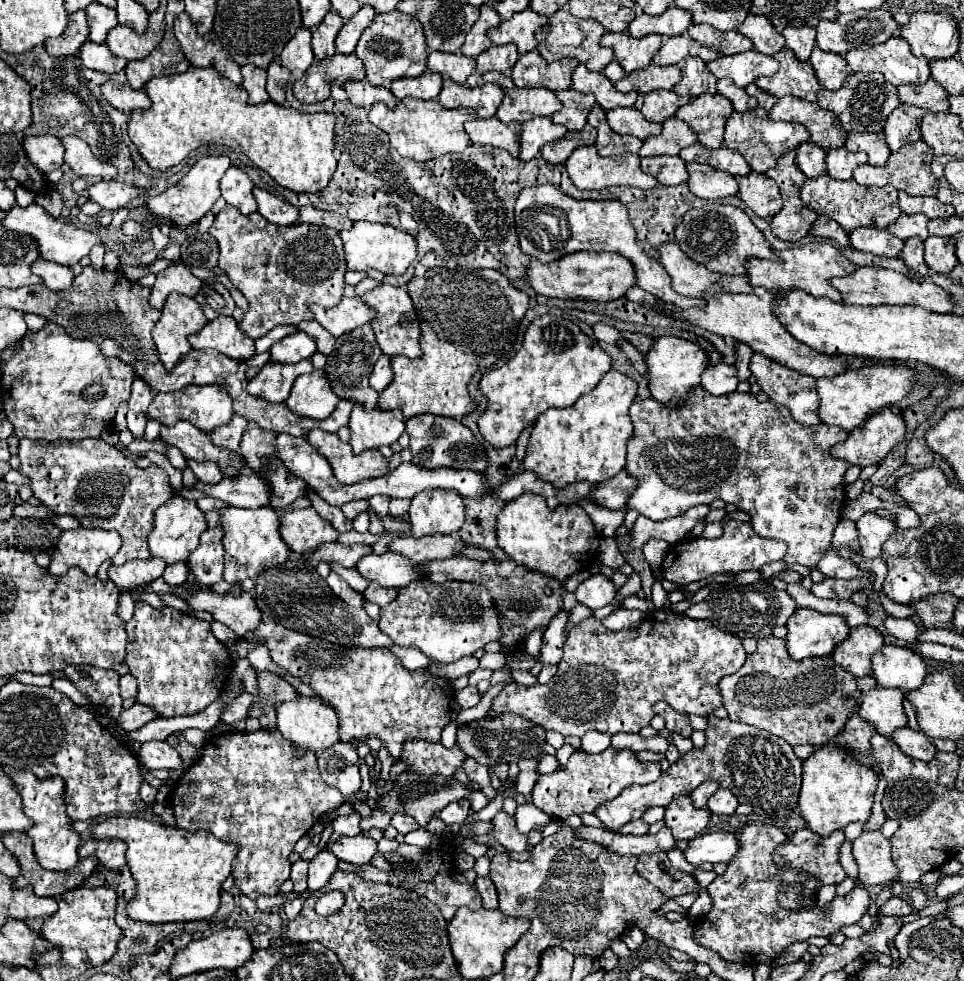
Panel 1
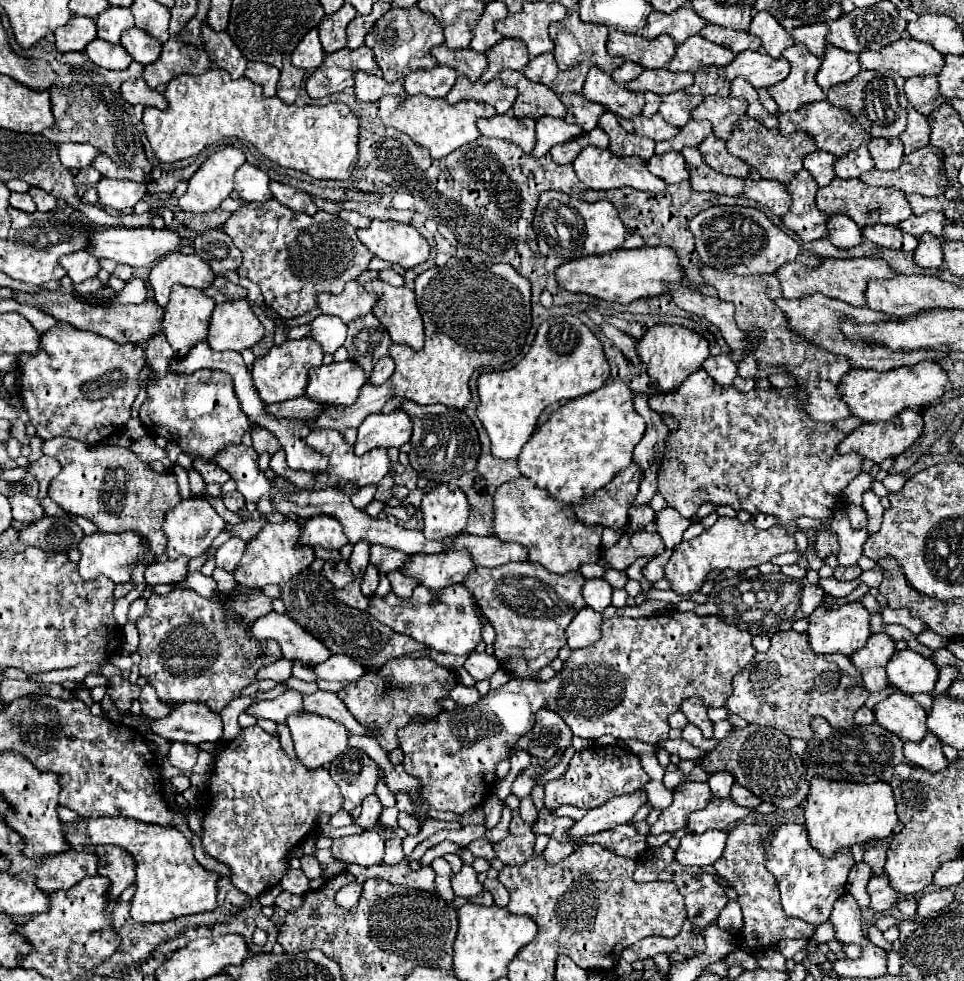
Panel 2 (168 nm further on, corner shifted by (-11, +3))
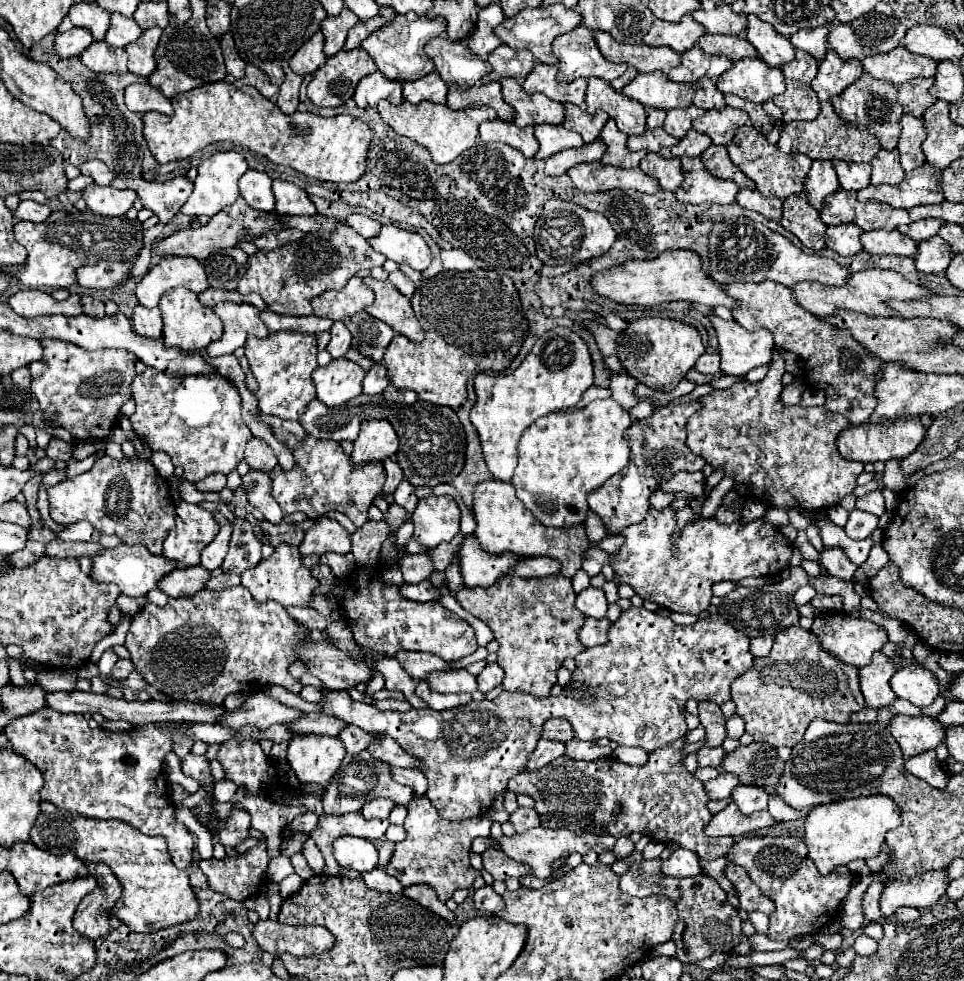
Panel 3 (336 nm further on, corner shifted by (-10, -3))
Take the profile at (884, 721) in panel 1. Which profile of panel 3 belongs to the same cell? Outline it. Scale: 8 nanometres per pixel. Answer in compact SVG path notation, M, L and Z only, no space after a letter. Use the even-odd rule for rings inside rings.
M894 715L890 721L890 733L902 747L906 759L938 747L944 739L944 727L936 719L926 715Z

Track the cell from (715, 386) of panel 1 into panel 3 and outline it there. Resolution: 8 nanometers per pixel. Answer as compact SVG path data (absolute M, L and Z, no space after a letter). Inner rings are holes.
M714 351L704 353L704 355L698 359L698 363L696 363L694 369L700 371L700 373L704 373L704 375L714 375L714 373L718 373L718 371L720 371L720 355L714 353Z

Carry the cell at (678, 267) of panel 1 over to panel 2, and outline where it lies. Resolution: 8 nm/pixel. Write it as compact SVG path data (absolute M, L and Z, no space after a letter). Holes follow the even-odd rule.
M703 267L701 273L709 281L709 285L717 289L719 299L735 305L737 309L735 321L739 321L743 329L763 329L763 333L759 333L759 349L755 351L755 359L759 367L765 369L771 365L787 365L787 371L795 371L793 377L797 379L797 387L805 389L809 395L807 403L801 403L801 407L807 409L807 413L815 421L833 423L833 421L851 417L851 409L847 407L847 403L841 399L841 393L839 393L839 383L851 371L851 363L847 361L847 357L837 357L817 345L811 345L807 339L803 339L789 327L789 319L775 305L775 301L783 297L781 283L775 275L741 277L741 275L723 273L711 267Z

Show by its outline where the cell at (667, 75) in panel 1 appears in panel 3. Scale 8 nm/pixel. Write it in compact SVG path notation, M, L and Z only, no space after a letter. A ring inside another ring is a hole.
M662 71L638 75L628 83L622 93L634 101L640 101L646 107L674 109L688 107L694 97L694 89L688 83L674 83Z

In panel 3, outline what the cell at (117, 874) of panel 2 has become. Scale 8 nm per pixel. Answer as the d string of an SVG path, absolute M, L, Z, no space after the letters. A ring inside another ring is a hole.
M92 863L90 875L98 879L98 887L80 901L74 913L74 929L98 941L110 933L110 907L122 897L122 885L106 863Z

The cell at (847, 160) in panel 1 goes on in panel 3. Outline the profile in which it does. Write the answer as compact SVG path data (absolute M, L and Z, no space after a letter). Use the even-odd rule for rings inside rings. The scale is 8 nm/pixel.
M836 159L834 169L838 173L840 187L846 191L860 191L870 185L872 167L868 163L846 163L846 161Z

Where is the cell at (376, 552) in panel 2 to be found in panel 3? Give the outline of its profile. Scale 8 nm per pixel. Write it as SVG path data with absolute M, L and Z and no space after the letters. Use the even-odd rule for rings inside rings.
M426 553L402 557L402 559L398 559L398 565L400 565L402 577L406 583L420 583L420 581L428 579L428 575L434 571Z

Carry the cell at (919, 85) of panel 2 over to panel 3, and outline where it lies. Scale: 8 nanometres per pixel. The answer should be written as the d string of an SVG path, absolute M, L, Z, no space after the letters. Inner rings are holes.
M918 77L914 81L908 81L904 85L898 85L898 101L904 107L904 113L922 117L926 107L932 107L936 103L936 99L930 95L930 85L934 83L934 79L924 79Z

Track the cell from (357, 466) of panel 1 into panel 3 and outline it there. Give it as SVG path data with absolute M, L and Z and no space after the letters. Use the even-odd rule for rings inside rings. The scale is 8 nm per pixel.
M306 435L302 445L294 451L294 459L296 467L292 471L282 471L280 467L270 471L272 495L284 513L302 511L308 517L318 519L326 511L340 511L356 527L362 527L368 521L368 507L382 491L382 485L386 481L386 471L380 461L352 467L348 455L342 451L338 441L316 439L310 435Z

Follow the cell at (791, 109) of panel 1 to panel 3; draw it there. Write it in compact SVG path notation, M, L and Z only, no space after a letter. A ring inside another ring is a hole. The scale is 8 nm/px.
M826 101L822 103L822 111L814 121L792 121L786 123L778 141L778 147L784 153L802 153L808 155L810 159L844 159L844 161L870 161L878 151L880 151L880 143L874 135L870 135L866 129L858 129L856 125L846 123L844 119L840 119L834 111L834 107Z

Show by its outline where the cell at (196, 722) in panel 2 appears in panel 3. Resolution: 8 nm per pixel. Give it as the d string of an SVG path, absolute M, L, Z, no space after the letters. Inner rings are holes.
M262 691L260 693L254 693L250 695L238 709L234 711L226 711L226 715L222 715L222 719L218 719L218 723L214 725L220 725L220 727L230 727L230 731L238 731L238 727L270 727L274 723L284 723L284 721L292 721L292 719L298 719L302 713L296 711L296 709L290 709L286 705L282 705L280 701L264 695Z

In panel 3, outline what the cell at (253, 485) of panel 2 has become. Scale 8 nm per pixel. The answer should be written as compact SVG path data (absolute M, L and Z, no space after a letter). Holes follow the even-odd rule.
M250 469L242 477L242 487L246 489L248 503L252 507L256 507L264 515L264 519L268 519L270 523L282 523L284 513L270 495L270 477L268 477L268 473Z

